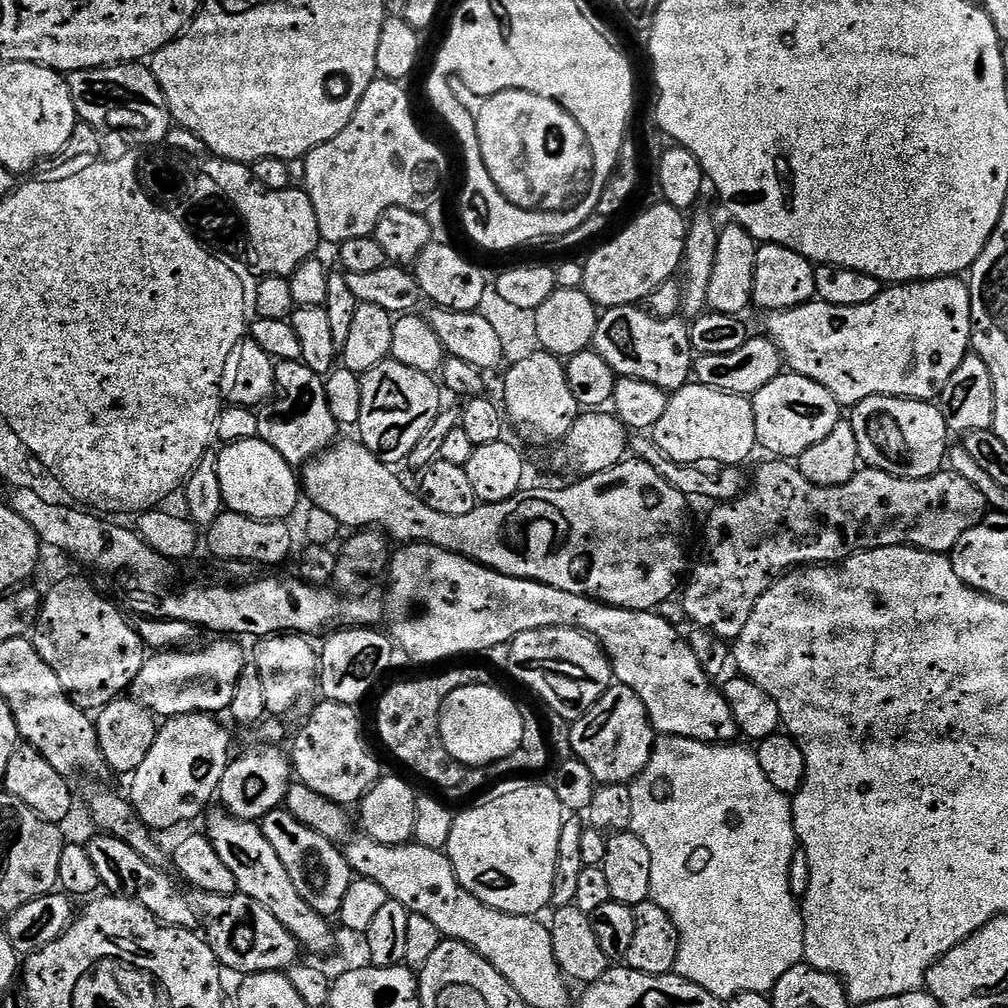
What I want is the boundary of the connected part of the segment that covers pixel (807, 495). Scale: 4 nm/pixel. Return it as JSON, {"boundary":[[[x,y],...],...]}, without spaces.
{"boundary":[[[768,458],[765,461],[765,464],[757,470],[756,477],[753,480],[751,477],[743,495],[734,500],[717,503],[713,507],[716,509],[709,514],[708,521],[704,524],[704,553],[701,554],[700,561],[697,564],[695,561],[694,567],[682,588],[682,596],[684,592],[684,612],[693,620],[691,623],[697,628],[710,630],[716,636],[721,636],[722,639],[729,642],[734,642],[740,637],[742,626],[746,626],[758,598],[762,598],[762,594],[766,594],[766,590],[772,585],[773,580],[783,576],[784,573],[801,566],[834,564],[850,558],[856,552],[869,552],[871,548],[889,548],[899,544],[920,548],[923,552],[948,554],[951,553],[953,546],[958,542],[958,538],[962,538],[962,534],[966,534],[966,530],[973,528],[989,511],[987,498],[978,490],[974,490],[974,486],[970,486],[970,482],[966,482],[966,478],[962,478],[951,470],[935,472],[930,478],[911,480],[910,478],[891,476],[877,468],[865,467],[857,476],[850,478],[850,482],[846,482],[842,486],[814,486],[814,482],[810,482],[810,478],[806,478],[801,474],[795,463],[784,458]]]}

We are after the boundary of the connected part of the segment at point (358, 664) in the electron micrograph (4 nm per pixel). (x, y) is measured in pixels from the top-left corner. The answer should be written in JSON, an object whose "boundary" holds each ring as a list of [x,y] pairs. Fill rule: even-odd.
{"boundary":[[[348,626],[345,629],[345,632],[333,631],[324,649],[319,649],[318,688],[321,693],[324,691],[323,699],[356,706],[375,686],[376,679],[391,666],[394,644],[383,631],[368,626]]]}

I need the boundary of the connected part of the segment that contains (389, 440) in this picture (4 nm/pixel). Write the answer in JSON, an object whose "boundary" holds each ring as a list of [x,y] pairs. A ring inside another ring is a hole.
{"boundary":[[[391,358],[363,373],[360,385],[362,414],[358,425],[359,439],[383,464],[396,466],[399,460],[400,463],[407,461],[410,450],[418,446],[422,434],[426,434],[426,429],[434,426],[434,418],[440,416],[441,385],[429,373],[402,366],[402,362]]]}

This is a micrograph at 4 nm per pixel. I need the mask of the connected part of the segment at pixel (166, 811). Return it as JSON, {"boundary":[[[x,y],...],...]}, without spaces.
{"boundary":[[[195,712],[165,719],[159,725],[150,754],[130,776],[132,806],[146,827],[176,828],[209,811],[208,803],[219,793],[222,774],[230,763],[228,732],[216,720],[215,715]]]}

